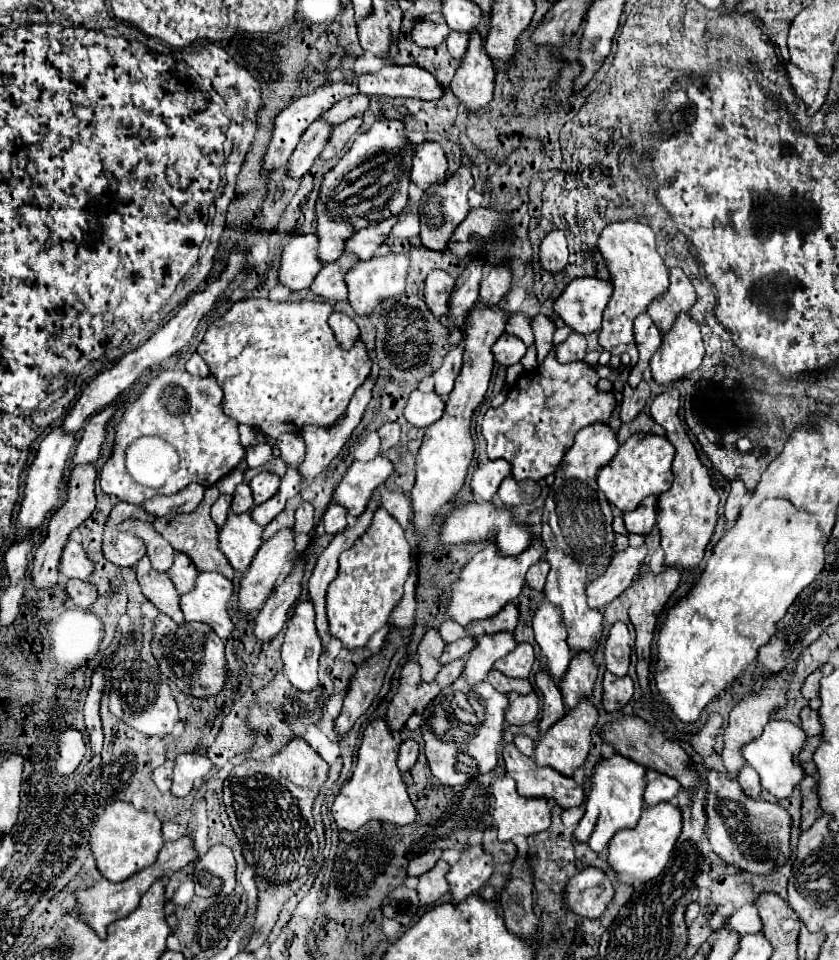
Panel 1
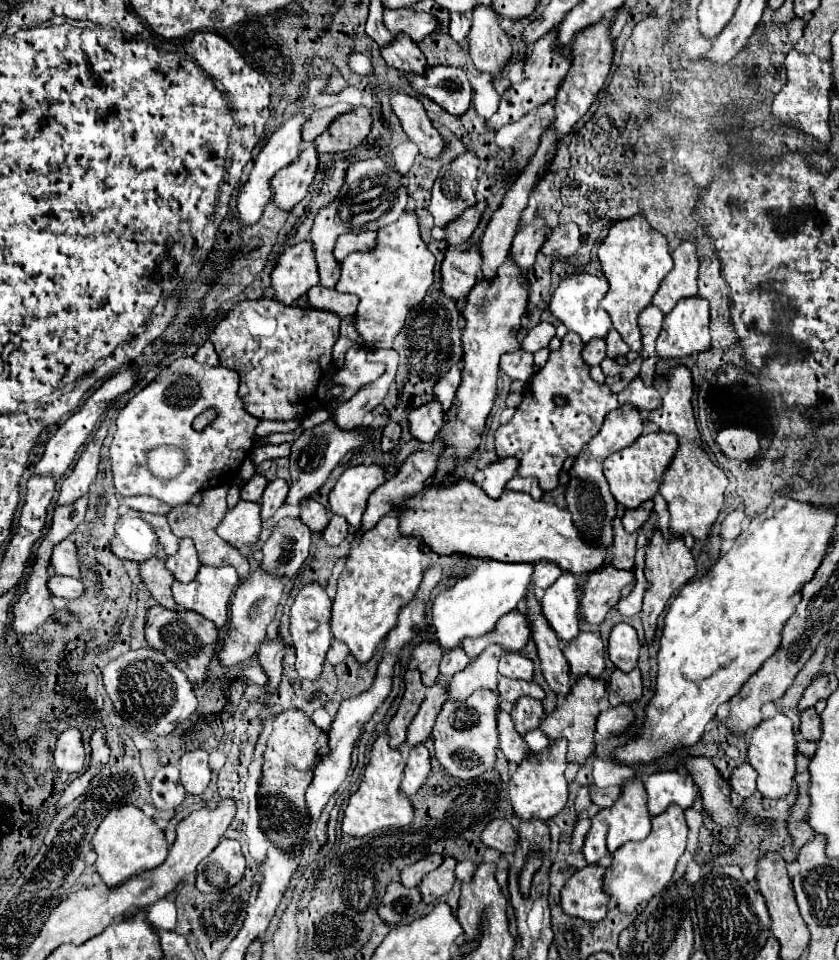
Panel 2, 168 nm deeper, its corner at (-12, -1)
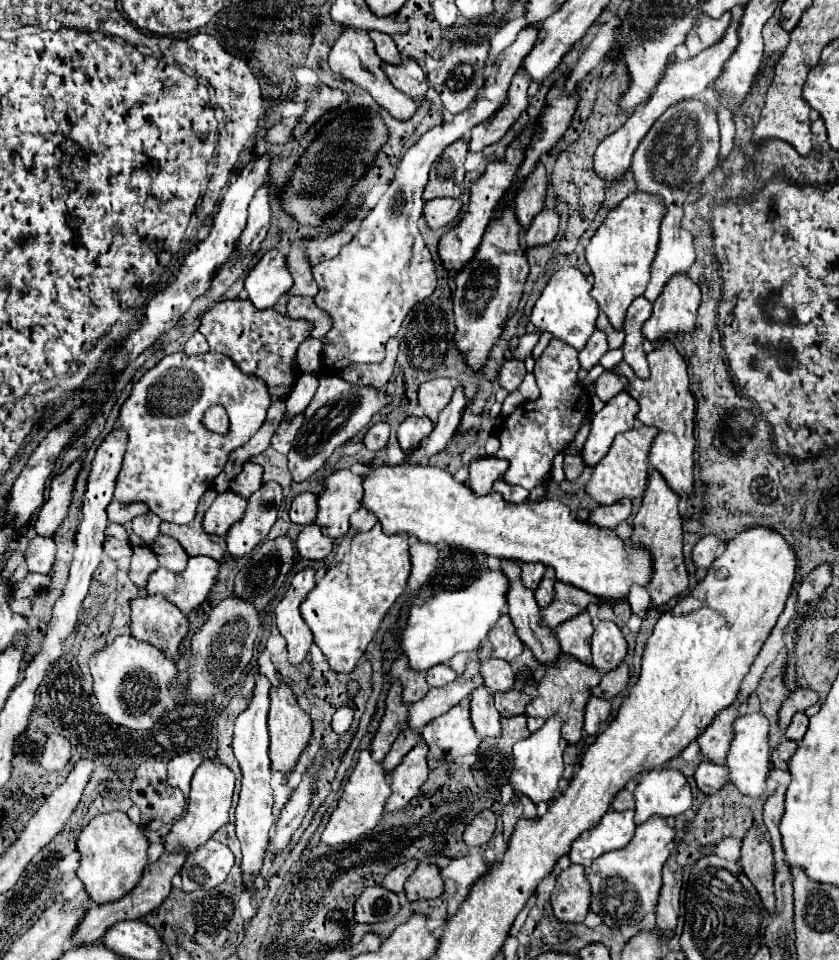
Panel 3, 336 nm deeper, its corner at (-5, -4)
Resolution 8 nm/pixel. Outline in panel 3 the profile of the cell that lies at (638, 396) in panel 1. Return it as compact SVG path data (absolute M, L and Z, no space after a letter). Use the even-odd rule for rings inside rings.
M604 372L598 380L596 380L596 396L602 402L610 402L616 394L624 392L628 388L628 380L624 376L612 374L612 372Z

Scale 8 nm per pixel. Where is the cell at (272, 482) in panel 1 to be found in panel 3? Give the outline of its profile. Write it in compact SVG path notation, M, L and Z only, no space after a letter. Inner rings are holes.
M264 482L262 488L248 498L244 520L234 524L228 534L228 552L232 558L250 554L270 532L282 506L282 488L278 482Z

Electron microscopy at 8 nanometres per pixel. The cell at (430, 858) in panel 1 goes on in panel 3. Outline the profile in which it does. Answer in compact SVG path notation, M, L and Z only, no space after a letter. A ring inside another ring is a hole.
M408 860L408 862L396 866L392 872L386 874L386 878L382 880L382 886L388 888L388 890L392 890L392 892L396 892L396 894L400 894L404 890L404 882L416 870L416 866L418 866L416 860Z

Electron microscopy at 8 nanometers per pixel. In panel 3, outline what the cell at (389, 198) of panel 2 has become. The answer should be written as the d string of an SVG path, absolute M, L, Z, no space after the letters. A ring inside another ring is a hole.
M304 240L292 242L286 264L294 276L294 288L290 290L290 294L316 296L318 288L316 288L316 282L312 280L312 266L308 264L308 258L304 256Z

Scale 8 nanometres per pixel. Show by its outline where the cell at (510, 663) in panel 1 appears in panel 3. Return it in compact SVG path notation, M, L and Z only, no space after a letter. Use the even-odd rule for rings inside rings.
M500 658L484 660L480 666L480 672L484 676L484 684L494 692L508 692L516 684L516 674L510 662L504 662Z

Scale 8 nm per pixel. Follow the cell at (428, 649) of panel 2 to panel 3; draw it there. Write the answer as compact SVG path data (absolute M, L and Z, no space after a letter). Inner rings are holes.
M400 656L398 660L394 660L392 676L398 678L404 686L404 692L402 692L404 704L412 704L412 702L422 700L426 696L426 692L430 690L428 682L426 682L426 676L422 672L412 672L412 668L408 668L408 658L406 656Z

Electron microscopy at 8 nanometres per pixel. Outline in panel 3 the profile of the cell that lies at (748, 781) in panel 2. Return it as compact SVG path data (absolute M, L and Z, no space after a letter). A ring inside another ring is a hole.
M704 760L704 762L696 768L694 778L696 778L696 782L698 782L698 788L700 788L704 794L712 794L712 792L716 792L716 788L722 788L724 784L730 782L728 766L712 764L710 760Z

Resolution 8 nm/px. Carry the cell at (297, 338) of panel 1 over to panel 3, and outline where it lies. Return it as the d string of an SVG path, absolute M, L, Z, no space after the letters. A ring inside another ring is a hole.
M222 300L214 308L210 308L202 316L202 324L198 328L212 352L224 354L240 368L240 372L248 376L256 376L264 380L270 392L270 400L282 400L288 398L290 390L294 388L298 380L298 368L296 368L296 352L298 346L310 338L308 332L312 332L312 322L306 320L292 320L290 316L278 314L274 308L258 310L250 300Z

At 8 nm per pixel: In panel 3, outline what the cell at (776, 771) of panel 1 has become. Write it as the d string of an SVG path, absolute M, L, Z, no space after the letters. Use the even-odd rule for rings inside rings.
M746 714L736 718L734 722L734 740L730 744L728 752L728 766L730 766L730 776L732 784L744 792L746 796L752 798L762 798L766 792L766 778L772 768L770 760L770 744L768 744L768 732L770 732L770 722L762 714Z

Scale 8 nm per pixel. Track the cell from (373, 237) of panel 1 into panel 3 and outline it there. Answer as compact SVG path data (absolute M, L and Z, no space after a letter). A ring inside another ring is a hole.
M340 230L336 234L330 234L326 238L314 238L308 244L308 260L310 260L310 264L314 266L314 264L320 264L324 260L334 258L340 252L340 248L344 244L348 244L350 240L352 240L352 234L348 234L344 230Z

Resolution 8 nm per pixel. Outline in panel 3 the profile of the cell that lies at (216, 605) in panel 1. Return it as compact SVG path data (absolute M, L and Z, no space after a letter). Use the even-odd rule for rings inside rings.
M208 556L190 558L184 572L176 574L166 568L158 568L148 578L146 592L160 594L176 604L184 614L198 612L200 606L208 600L212 588L216 586L216 578L220 572L220 564Z

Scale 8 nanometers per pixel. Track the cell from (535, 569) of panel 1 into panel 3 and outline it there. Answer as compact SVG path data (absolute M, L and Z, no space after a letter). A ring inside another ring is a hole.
M522 564L522 582L526 588L530 590L536 590L540 580L544 578L544 572L546 572L546 566L544 564Z

